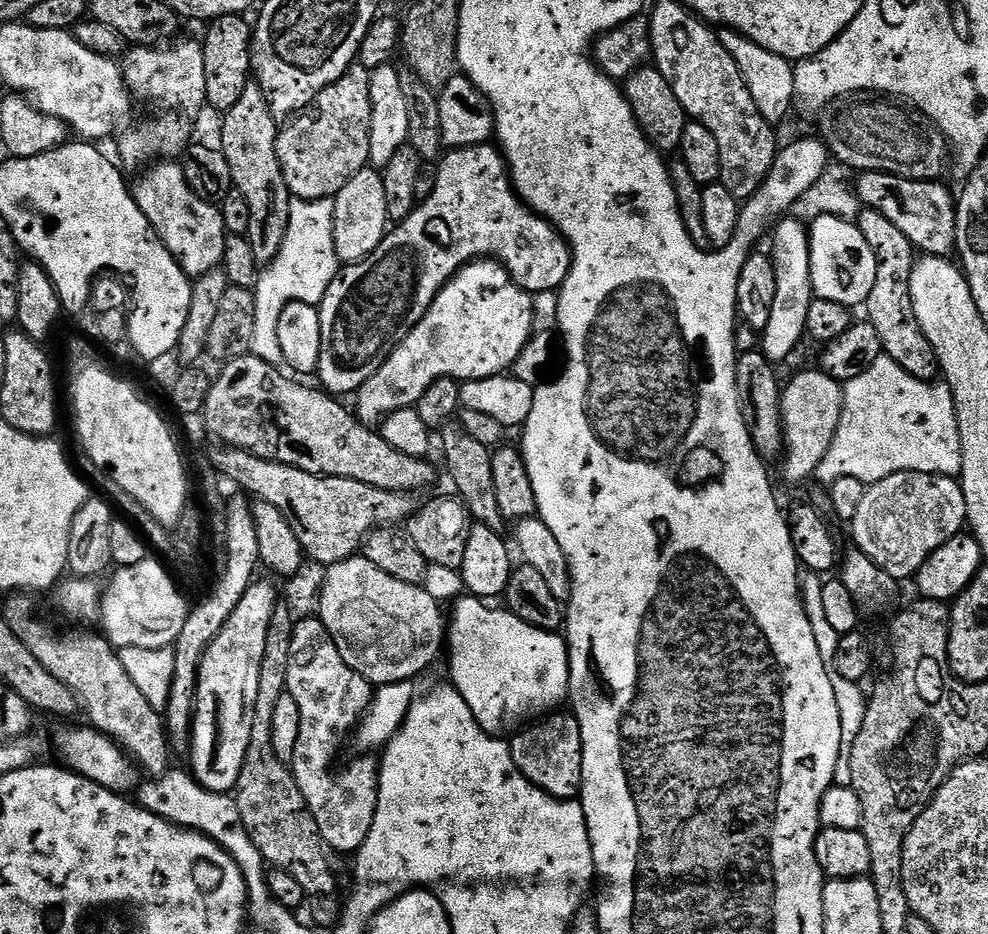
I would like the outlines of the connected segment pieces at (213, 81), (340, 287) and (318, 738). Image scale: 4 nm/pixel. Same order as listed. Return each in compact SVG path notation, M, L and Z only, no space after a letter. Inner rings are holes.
M243 15L220 16L207 25L208 33L202 36L207 107L213 108L217 114L229 112L238 98L242 98L242 90L246 90L250 83L250 73L254 68L254 28L244 19Z
M491 143L476 144L472 148L449 151L448 157L445 155L439 161L440 169L436 172L432 193L417 203L412 213L397 223L367 258L347 265L326 290L318 305L322 346L315 371L315 375L320 376L319 387L323 391L336 398L344 398L347 392L355 394L360 391L360 387L414 330L412 312L418 316L418 322L422 322L437 294L465 264L475 260L472 252L476 252L476 236L488 240L488 244L496 244L496 240L528 240L528 250L534 251L535 256L556 256L556 262L562 260L562 264L558 262L558 268L562 270L554 270L554 276L548 276L548 284L553 284L556 289L563 284L572 268L572 250L568 241L544 217L537 216L522 203L514 191L501 149L492 147Z
M319 618L304 620L295 625L292 634L292 657L288 667L288 687L286 692L293 696L301 711L301 732L298 734L297 746L290 763L292 777L302 790L302 798L307 802L312 817L318 822L320 837L333 853L349 852L355 854L366 842L370 834L370 826L374 822L378 790L380 789L380 773L378 764L372 760L356 760L345 772L337 776L328 776L328 763L332 760L331 748L340 740L343 732L348 732L359 725L363 715L372 705L373 685L362 674L358 674L338 654L338 646L334 646L332 636Z

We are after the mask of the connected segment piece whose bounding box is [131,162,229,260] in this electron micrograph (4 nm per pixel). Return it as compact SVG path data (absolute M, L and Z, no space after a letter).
M156 162L153 168L131 189L132 197L137 202L138 209L149 220L149 226L164 243L166 250L177 260L180 256L224 256L227 249L228 231L224 228L224 219L219 207L207 204L190 186L184 177L183 167L176 162Z

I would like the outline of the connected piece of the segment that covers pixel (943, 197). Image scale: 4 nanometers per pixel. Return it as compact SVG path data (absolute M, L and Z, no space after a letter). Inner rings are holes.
M865 172L855 181L854 189L861 205L874 209L892 222L914 249L929 256L948 258L953 255L957 247L957 201L948 193L944 182L907 180L885 172Z

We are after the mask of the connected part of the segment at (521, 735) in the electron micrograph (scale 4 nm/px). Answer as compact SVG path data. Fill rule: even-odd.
M552 714L511 737L514 766L527 780L555 800L576 800L582 786L582 730L575 715Z

